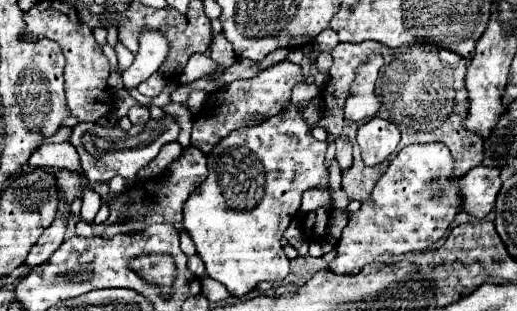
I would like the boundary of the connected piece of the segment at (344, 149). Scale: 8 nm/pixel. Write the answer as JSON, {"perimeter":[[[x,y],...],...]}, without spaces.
{"perimeter":[[[341,136],[341,138],[335,140],[335,146],[337,146],[335,160],[337,160],[341,172],[345,172],[345,170],[351,168],[351,164],[353,164],[353,158],[351,158],[351,144],[349,144],[349,140],[347,140],[345,136]]]}

